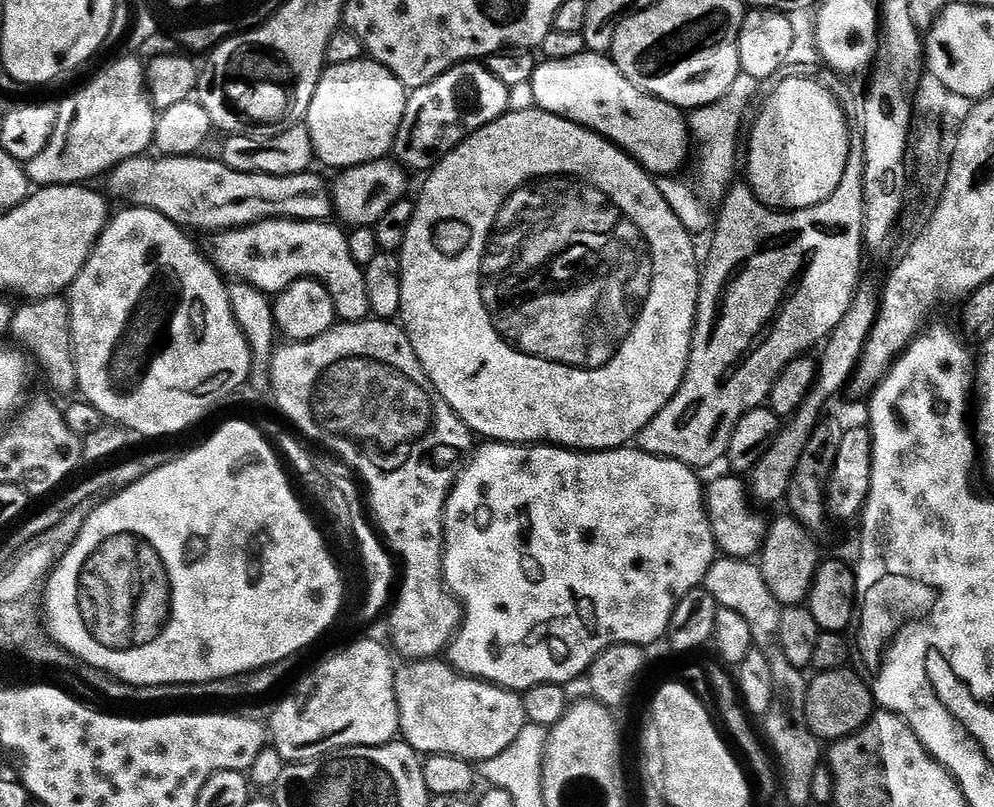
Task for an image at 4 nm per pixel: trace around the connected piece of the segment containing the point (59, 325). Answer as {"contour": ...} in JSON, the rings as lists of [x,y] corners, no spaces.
{"contour":[[[63,295],[43,296],[41,300],[21,303],[13,314],[11,338],[21,349],[27,350],[40,363],[46,379],[56,392],[77,391],[76,355],[72,349],[72,310]]]}

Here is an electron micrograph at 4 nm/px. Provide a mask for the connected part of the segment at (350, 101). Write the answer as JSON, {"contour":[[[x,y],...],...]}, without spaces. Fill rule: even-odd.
{"contour":[[[371,58],[325,67],[306,117],[306,127],[312,139],[315,159],[319,163],[321,160],[322,163],[329,164],[330,167],[336,168],[335,170],[385,159],[391,153],[392,143],[396,141],[398,126],[402,126],[409,95],[409,89],[405,88],[402,82],[398,82],[398,78],[390,74],[390,70],[386,70]]]}

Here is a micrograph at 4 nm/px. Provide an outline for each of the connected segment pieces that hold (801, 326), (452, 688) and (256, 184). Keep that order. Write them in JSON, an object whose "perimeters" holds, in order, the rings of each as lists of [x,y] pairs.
{"perimeters":[[[[860,162],[849,163],[848,174],[842,178],[838,190],[826,202],[818,202],[818,206],[809,208],[798,208],[795,210],[773,210],[764,207],[763,202],[752,193],[747,186],[733,187],[728,195],[724,197],[724,203],[718,209],[718,219],[711,233],[712,249],[708,252],[708,261],[703,261],[700,274],[700,297],[696,307],[696,329],[692,335],[692,349],[688,359],[688,369],[684,375],[682,386],[670,398],[670,402],[661,412],[645,426],[638,437],[638,447],[641,452],[648,452],[652,456],[664,456],[667,460],[682,462],[687,468],[701,470],[708,468],[725,459],[728,455],[730,438],[738,426],[738,422],[745,414],[754,408],[761,407],[767,401],[774,382],[782,374],[785,366],[791,360],[799,356],[811,353],[812,347],[827,340],[828,335],[842,322],[842,314],[850,310],[850,302],[854,298],[856,289],[860,287],[862,273],[860,263],[866,257],[864,246],[864,165]]],[[[440,658],[401,663],[396,669],[395,696],[400,715],[399,735],[415,752],[428,756],[457,756],[469,762],[498,758],[498,754],[522,734],[528,723],[524,699],[519,693],[487,684],[485,680],[476,680],[473,676],[462,676]]],[[[148,154],[135,156],[134,158],[124,160],[120,164],[117,164],[106,176],[106,181],[108,180],[108,188],[106,187],[107,195],[112,198],[117,196],[118,199],[125,200],[123,203],[128,206],[154,210],[158,214],[170,218],[174,223],[179,224],[180,227],[185,230],[197,228],[200,232],[208,232],[207,234],[219,234],[221,232],[227,232],[229,228],[245,228],[251,224],[257,224],[260,220],[319,220],[324,222],[327,221],[334,212],[329,181],[327,179],[324,181],[323,178],[316,173],[316,170],[299,172],[298,174],[290,174],[289,176],[271,176],[270,174],[243,172],[242,170],[227,168],[223,159],[216,158],[216,160],[207,160],[204,154],[197,154],[195,156],[160,156],[159,158],[155,158],[156,160],[151,160],[150,157],[151,155]]]]}

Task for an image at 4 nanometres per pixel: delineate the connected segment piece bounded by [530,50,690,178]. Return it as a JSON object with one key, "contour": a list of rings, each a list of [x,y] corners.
{"contour":[[[585,50],[578,58],[544,60],[533,67],[530,83],[539,111],[572,120],[611,140],[653,177],[668,178],[679,173],[676,171],[683,166],[688,152],[690,156],[690,124],[685,113],[640,92],[607,55]]]}

